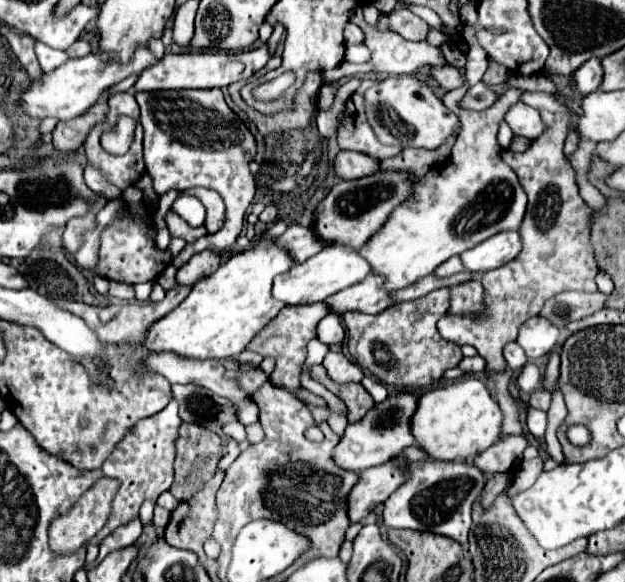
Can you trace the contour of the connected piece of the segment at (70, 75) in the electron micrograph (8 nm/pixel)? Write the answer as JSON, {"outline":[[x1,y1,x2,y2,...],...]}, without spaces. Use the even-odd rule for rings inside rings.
{"outline":[[138,47,132,61,126,65,106,61,106,55,100,55,100,53,90,53,80,59,68,59,64,65,54,69,54,73,44,73,38,81,32,81,32,85,20,97,22,111,30,115,32,119,46,119,46,117,54,117,60,121,74,119,82,115,86,109,90,109,104,89,120,83,122,79,130,75,142,73,154,61,156,59,148,47]]}

